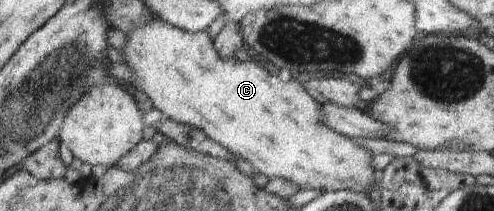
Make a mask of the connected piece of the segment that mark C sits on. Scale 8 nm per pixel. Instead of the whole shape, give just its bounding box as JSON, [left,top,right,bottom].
[122,17,380,195]

